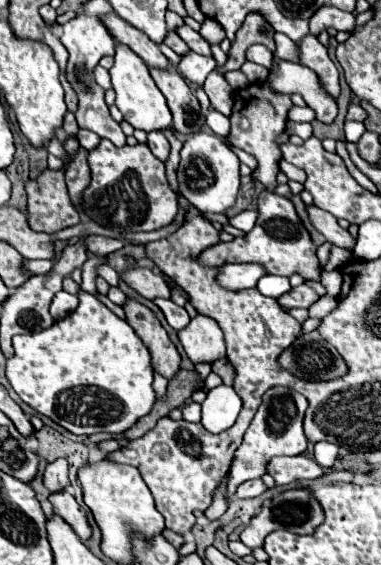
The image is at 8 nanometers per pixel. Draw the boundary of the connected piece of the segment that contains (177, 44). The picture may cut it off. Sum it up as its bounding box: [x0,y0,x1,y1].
[166,32,188,54]

